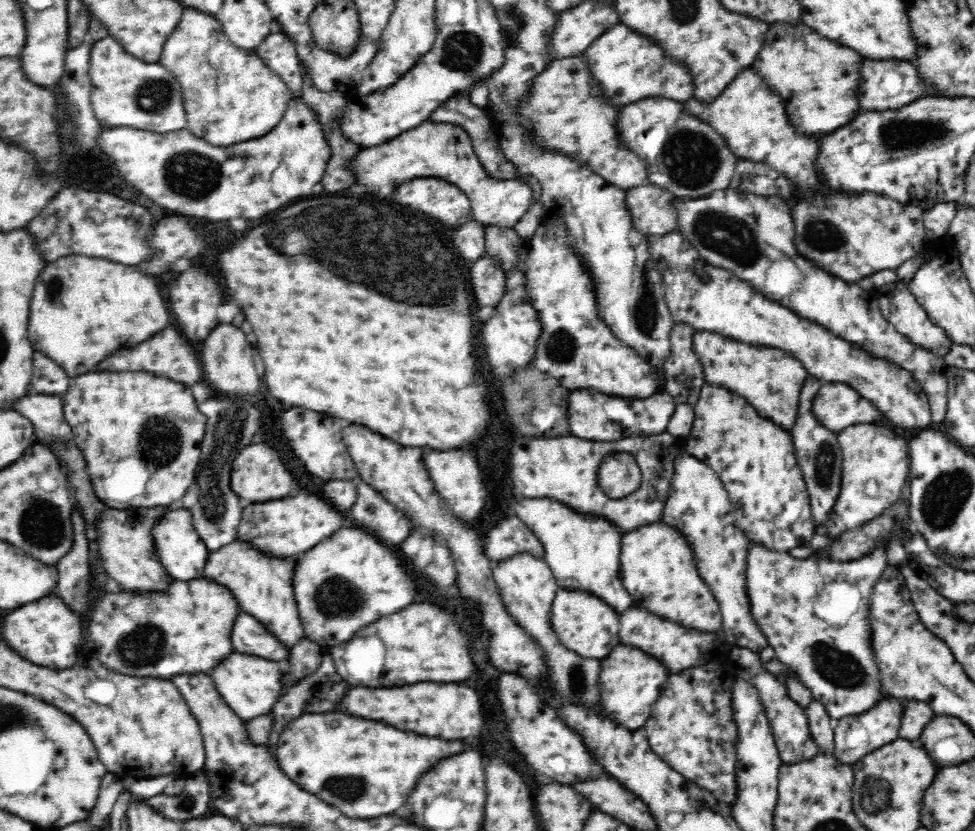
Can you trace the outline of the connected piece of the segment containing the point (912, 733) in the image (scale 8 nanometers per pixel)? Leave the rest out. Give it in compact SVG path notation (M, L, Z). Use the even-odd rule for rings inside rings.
M918 700L905 702L904 718L899 730L899 738L907 739L912 744L917 744L924 726L936 715L929 704Z

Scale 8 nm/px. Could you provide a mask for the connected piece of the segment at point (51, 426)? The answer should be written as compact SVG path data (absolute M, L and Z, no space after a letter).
M24 394L11 402L11 408L32 422L37 442L49 446L50 441L72 439L72 429L65 420L63 394Z

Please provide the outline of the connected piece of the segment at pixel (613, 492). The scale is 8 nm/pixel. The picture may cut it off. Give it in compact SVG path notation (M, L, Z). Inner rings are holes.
M629 454L608 456L600 466L598 478L608 497L627 497L640 486L641 472Z

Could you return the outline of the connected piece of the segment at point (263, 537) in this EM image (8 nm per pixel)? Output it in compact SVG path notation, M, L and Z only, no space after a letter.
M312 492L306 496L288 496L282 500L250 503L242 512L236 539L238 537L248 539L260 551L266 551L278 557L294 557L320 544L338 531L338 528L342 528L344 522L346 522L346 516L342 514L342 511L334 508L334 505L324 500L322 496Z

